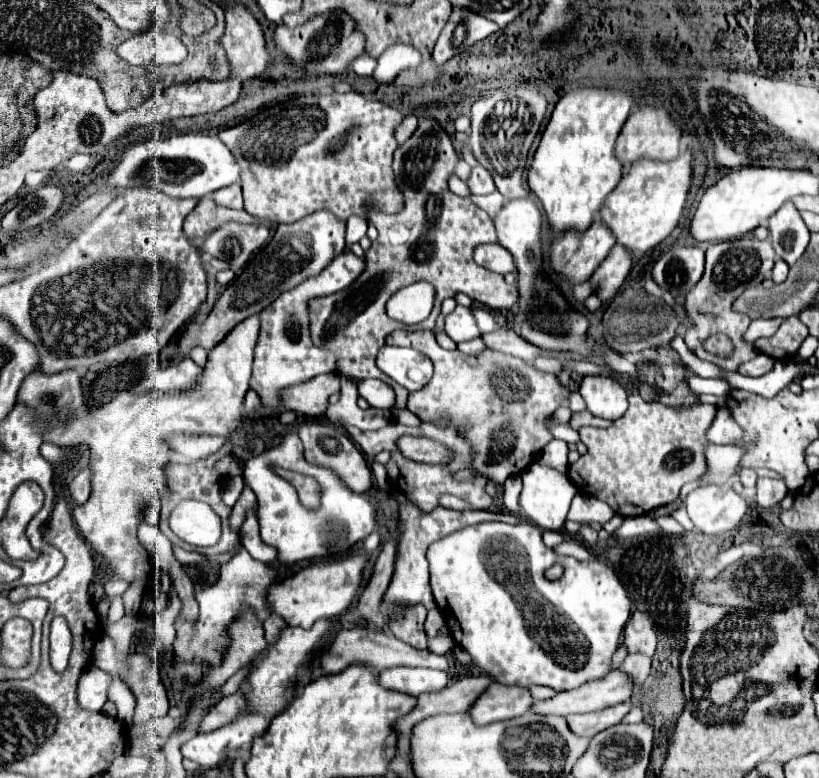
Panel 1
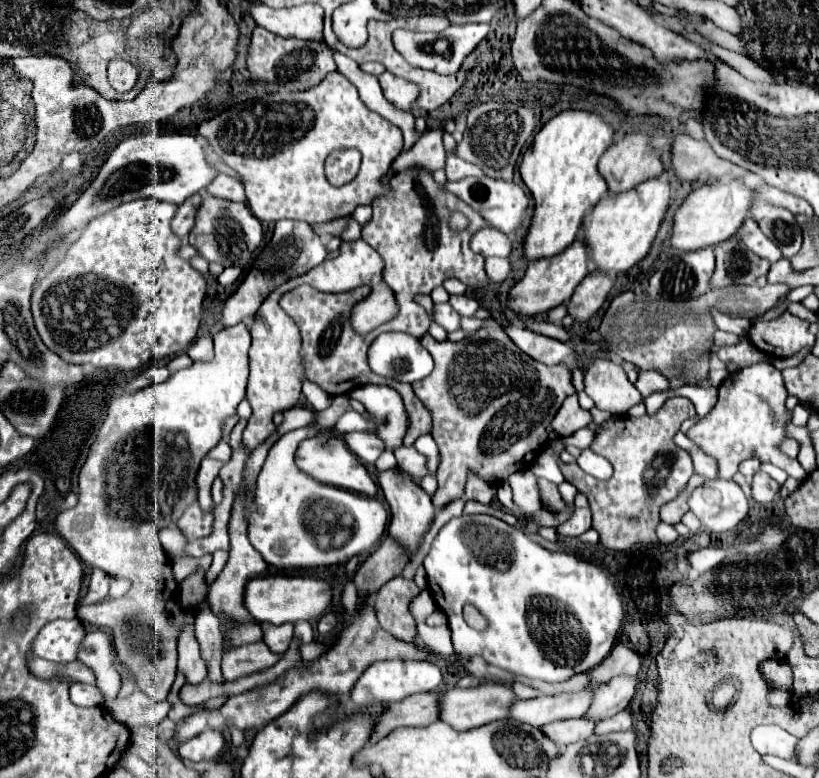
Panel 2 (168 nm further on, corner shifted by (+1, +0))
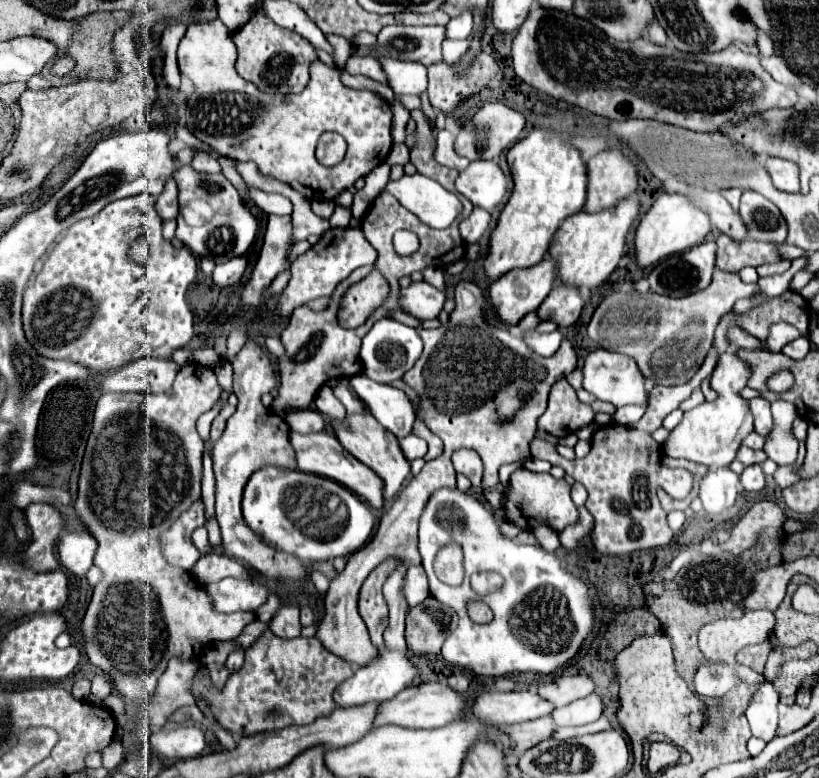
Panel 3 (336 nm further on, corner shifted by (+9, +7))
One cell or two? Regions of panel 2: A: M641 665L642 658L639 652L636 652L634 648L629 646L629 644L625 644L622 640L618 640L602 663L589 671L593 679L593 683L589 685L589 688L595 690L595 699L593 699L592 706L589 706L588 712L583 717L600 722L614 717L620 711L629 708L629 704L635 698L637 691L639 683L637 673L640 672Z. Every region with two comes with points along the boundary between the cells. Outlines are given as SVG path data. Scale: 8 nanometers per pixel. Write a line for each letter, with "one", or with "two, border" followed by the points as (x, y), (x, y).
A: two, border (636, 676), (625, 673), (615, 675), (603, 682), (595, 690)

